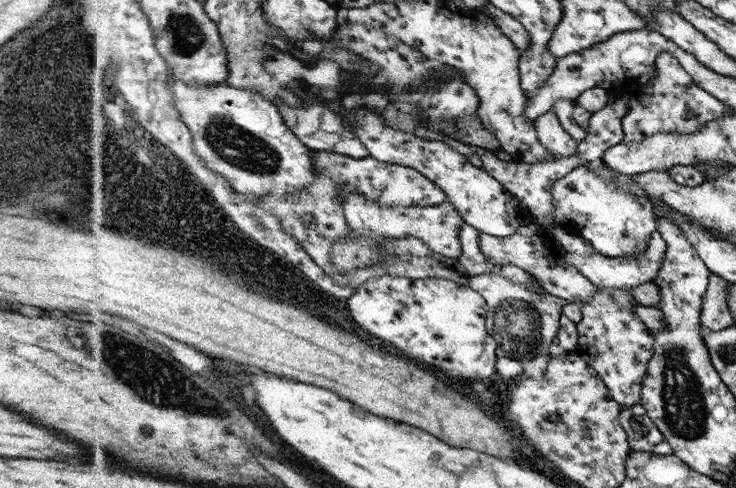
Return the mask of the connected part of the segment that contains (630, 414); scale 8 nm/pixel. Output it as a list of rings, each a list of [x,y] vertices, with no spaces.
[[[641,404],[622,409],[619,422],[627,433],[627,441],[630,442],[632,451],[642,450],[664,455],[673,452]]]

